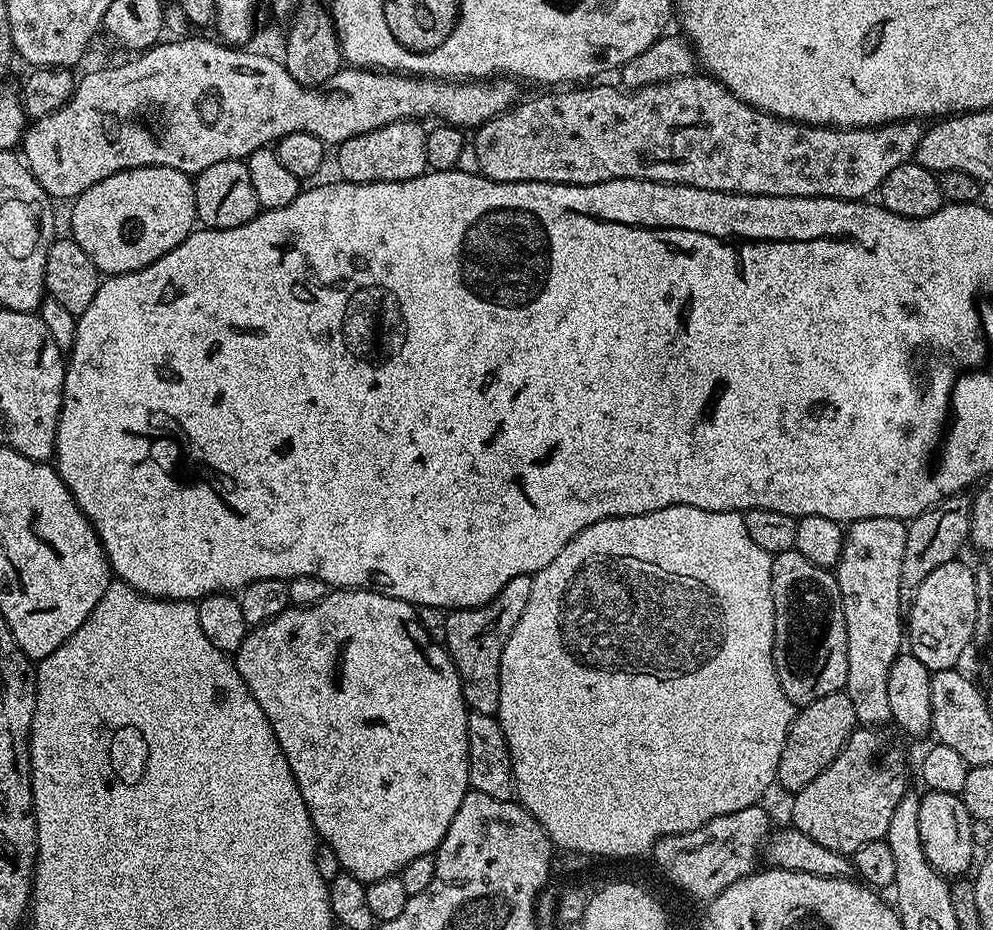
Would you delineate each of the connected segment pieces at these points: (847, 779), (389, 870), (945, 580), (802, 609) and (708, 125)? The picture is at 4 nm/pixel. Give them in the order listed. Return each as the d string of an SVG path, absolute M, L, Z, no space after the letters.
M860 726L852 733L846 742L844 749L810 782L803 790L795 793L792 800L792 820L791 823L802 834L814 838L814 842L819 842L830 850L838 850L845 854L858 851L866 842L883 840L890 830L890 818L894 815L894 810L898 807L898 802L910 791L908 784L908 768L904 765L904 752L900 749L900 744L891 736L876 726Z
M338 588L329 591L328 596L317 604L305 608L290 606L282 614L270 618L270 622L255 625L234 654L234 663L242 682L246 682L250 694L254 694L258 706L262 706L262 714L266 714L278 738L278 746L282 746L282 754L286 754L286 761L298 782L298 790L312 816L317 837L334 850L343 871L367 885L378 878L399 874L410 862L414 862L414 858L435 853L442 838L446 838L446 830L450 830L450 822L454 822L458 806L462 806L462 798L470 791L466 742L470 709L462 698L460 676L456 673L454 662L439 643L428 637L413 605L381 592L373 592L371 588Z
M959 559L938 566L927 576L926 582L916 588L910 607L906 612L906 644L914 658L922 662L929 672L941 672L957 667L964 651L974 640L974 618L976 617L976 599L974 582L976 573L970 567L960 564Z
M795 550L772 557L774 646L772 657L778 682L793 706L803 706L841 691L848 669L846 618L835 575L814 566Z
M693 74L683 76L677 80L667 80L664 84L651 84L645 88L634 88L631 91L625 90L623 87L615 86L611 88L608 84L600 84L597 88L588 88L592 86L576 86L571 90L552 90L549 96L536 96L533 100L521 99L519 103L508 109L500 116L496 116L493 120L488 120L485 124L481 124L475 129L476 136L476 164L479 175L486 176L490 180L498 182L550 182L551 184L601 184L607 180L656 180L660 184L685 184L686 186L694 186L702 190L714 190L715 192L737 192L743 196L821 196L822 198L834 198L835 200L862 200L867 201L871 194L879 193L882 182L886 178L886 174L890 174L890 170L898 170L898 166L909 163L915 157L918 150L918 142L924 136L925 129L919 128L921 125L916 122L897 122L894 124L880 124L877 128L826 128L818 124L799 124L797 120L783 120L777 116L771 116L765 112L759 112L754 106L750 106L746 102L742 102L730 90L726 90L723 84L719 84L707 74Z

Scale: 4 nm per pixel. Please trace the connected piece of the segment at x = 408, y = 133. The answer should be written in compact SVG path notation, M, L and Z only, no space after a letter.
M399 120L393 124L382 126L378 130L370 130L366 134L358 134L335 149L336 164L340 167L341 181L349 184L373 184L374 182L402 182L410 178L418 178L429 171L426 162L425 125L416 120Z

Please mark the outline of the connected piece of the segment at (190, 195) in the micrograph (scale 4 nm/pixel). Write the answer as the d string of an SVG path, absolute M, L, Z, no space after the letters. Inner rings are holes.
M142 166L110 174L110 178L102 178L102 182L90 186L90 190L71 201L70 208L71 239L76 240L78 246L86 250L86 254L90 254L90 262L94 262L96 269L108 276L121 276L150 266L155 260L174 250L174 246L181 244L197 223L193 177L170 166Z

